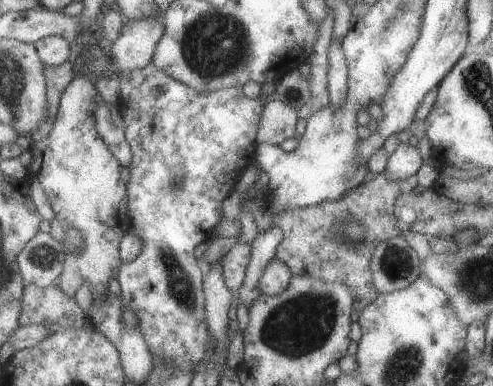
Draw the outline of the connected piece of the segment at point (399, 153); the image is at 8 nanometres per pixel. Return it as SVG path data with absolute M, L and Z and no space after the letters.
M399 143L396 149L387 157L384 174L386 178L403 182L416 173L423 161L420 159L418 149L409 143Z

